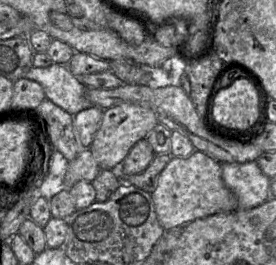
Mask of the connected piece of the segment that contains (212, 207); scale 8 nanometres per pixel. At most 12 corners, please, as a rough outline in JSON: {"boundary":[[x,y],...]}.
{"boundary":[[172,157],[151,196],[165,230],[238,210],[221,163]]}

